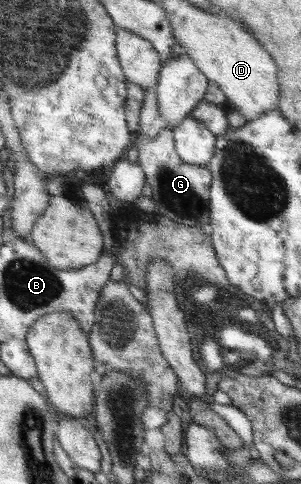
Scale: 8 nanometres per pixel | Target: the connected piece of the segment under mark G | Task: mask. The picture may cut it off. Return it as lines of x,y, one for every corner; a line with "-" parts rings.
167,126
153,139
137,136
138,163
152,188
151,198
157,212
175,224
200,228
209,224
209,190
211,172
205,165
193,165
181,161
175,151
173,132

